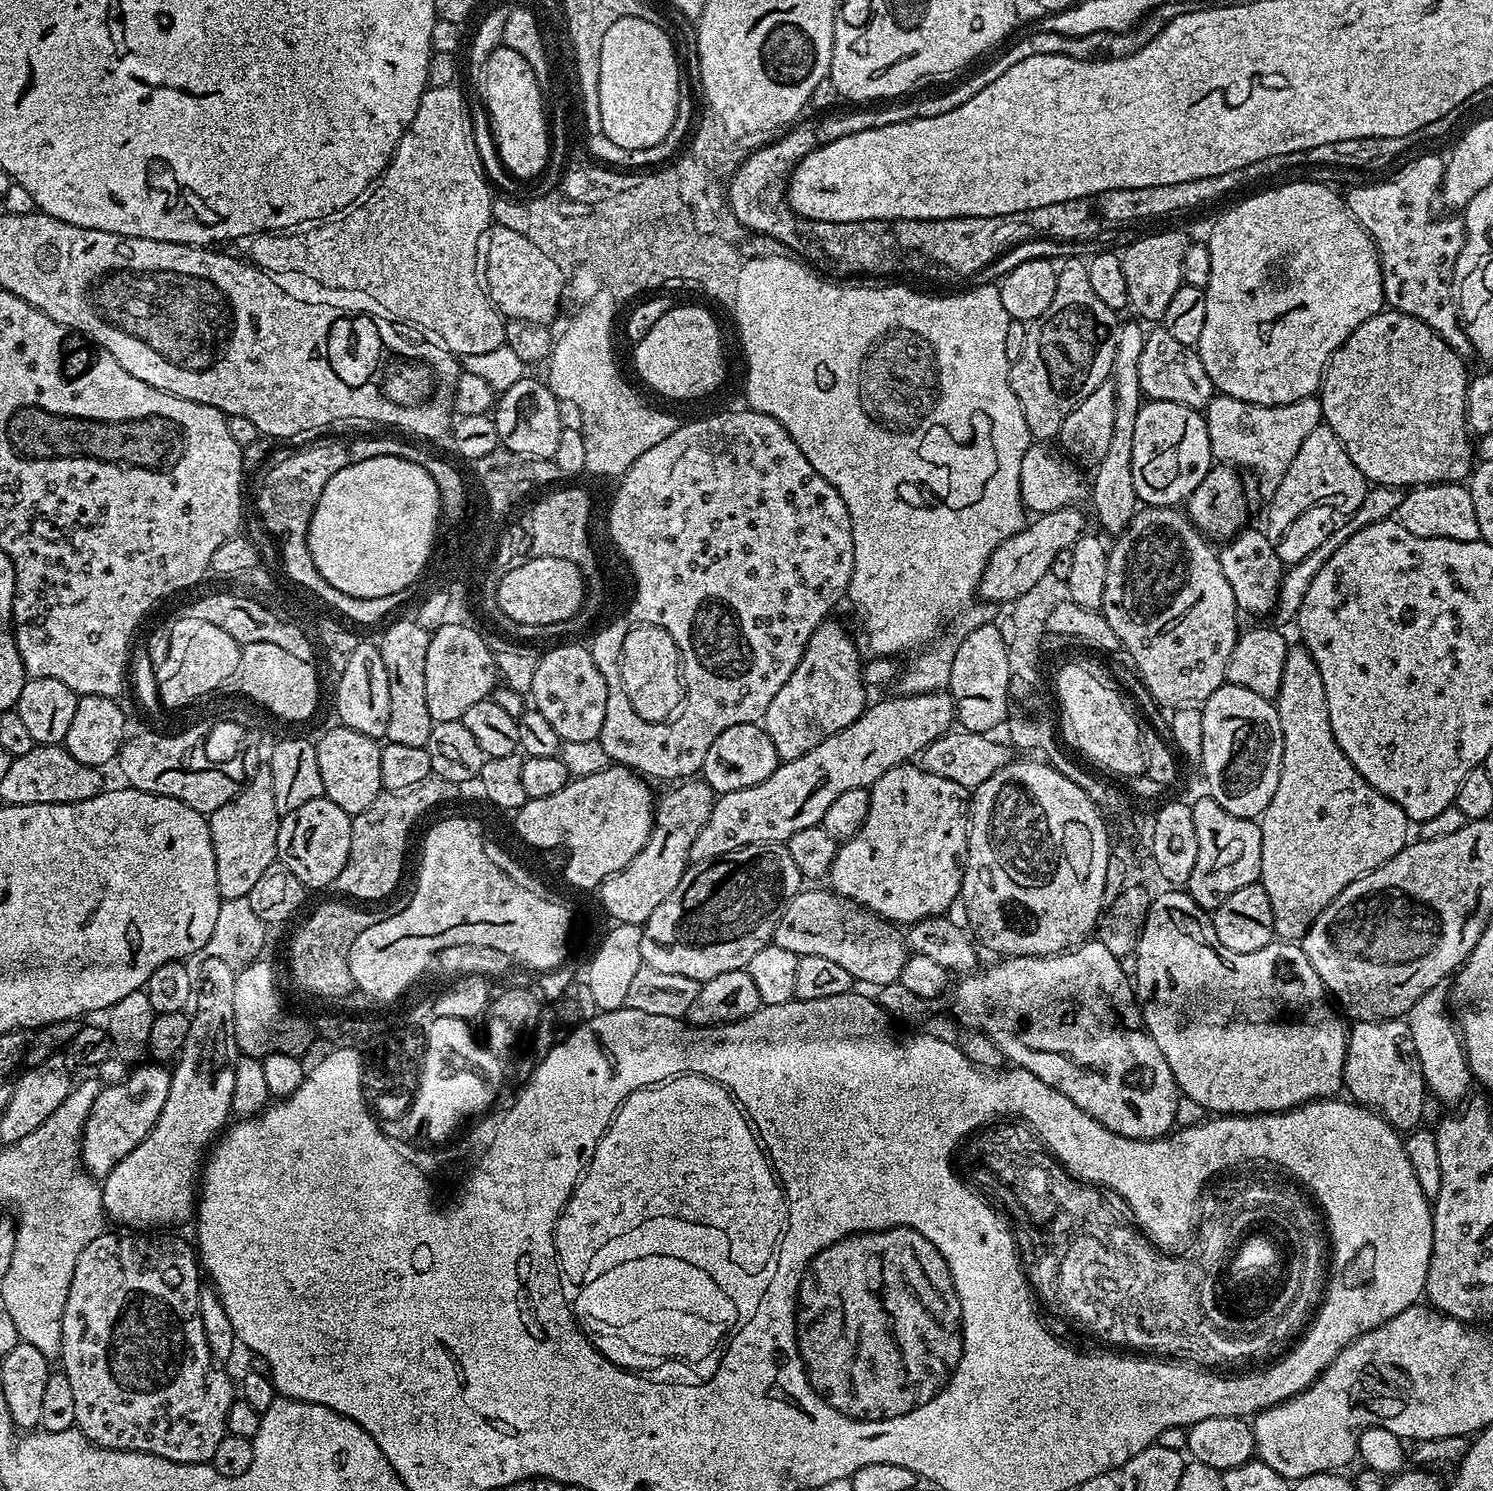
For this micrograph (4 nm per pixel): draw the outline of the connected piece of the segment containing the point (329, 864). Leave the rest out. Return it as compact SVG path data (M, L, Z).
M327 796L306 802L306 806L298 806L298 810L281 815L276 851L279 863L284 864L294 878L304 883L305 889L335 885L350 854L351 829L352 817L342 810L342 806L334 806Z

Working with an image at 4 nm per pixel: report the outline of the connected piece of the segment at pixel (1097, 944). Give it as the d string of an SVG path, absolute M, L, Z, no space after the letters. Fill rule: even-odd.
M1089 938L1084 943L1069 948L1066 952L1056 953L1055 956L1010 956L997 959L997 961L993 968L981 967L961 979L964 981L956 988L956 1001L952 1004L953 1014L962 1023L969 1024L969 1029L983 1032L992 1041L997 1053L1009 1060L1007 1062L1009 1065L1025 1068L1027 1072L1034 1074L1042 1082L1046 1082L1046 1086L1066 1094L1066 1098L1070 1098L1070 1102L1074 1102L1078 1110L1100 1121L1102 1126L1106 1126L1106 1130L1131 1140L1156 1140L1165 1135L1166 1130L1171 1129L1168 1127L1176 1120L1176 1096L1178 1097L1176 1079L1170 1070L1170 1062L1162 1058L1162 1050L1158 1050L1154 1038L1150 1038L1147 1028L1144 1027L1144 1018L1140 1014L1134 984L1122 970L1121 957L1110 954L1110 950L1106 950L1106 946L1102 946L1100 940Z

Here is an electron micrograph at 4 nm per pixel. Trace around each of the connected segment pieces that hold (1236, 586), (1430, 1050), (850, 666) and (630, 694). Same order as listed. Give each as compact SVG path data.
M1246 528L1219 549L1218 558L1222 574L1226 574L1230 590L1234 590L1236 607L1241 613L1250 612L1254 616L1275 613L1286 565L1278 558L1265 531Z
M1442 983L1434 986L1434 990L1426 990L1426 994L1422 994L1422 998L1418 998L1414 1006L1410 1006L1406 1019L1410 1026L1414 1050L1418 1054L1418 1062L1422 1066L1425 1089L1432 1098L1439 1100L1441 1105L1463 1105L1473 1091L1471 1088L1474 1088L1474 1081L1464 1053L1464 1041L1460 1039L1457 1025L1450 1015L1449 985Z
M835 618L823 620L818 630L810 634L810 642L806 642L794 674L774 694L774 702L770 702L762 721L763 730L774 742L781 761L802 758L802 754L814 750L814 746L838 734L838 730L846 730L864 713L864 691L862 659L851 634Z
M643 622L629 627L622 642L620 677L630 706L646 722L659 724L673 719L674 713L684 703L686 668L682 663L677 637L668 628L659 628Z

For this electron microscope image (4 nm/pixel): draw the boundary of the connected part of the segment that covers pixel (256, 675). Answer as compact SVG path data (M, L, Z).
M250 642L241 647L234 685L242 695L284 720L308 720L320 704L316 666L313 661L290 654L290 650L282 650L282 646L274 646L274 642Z

